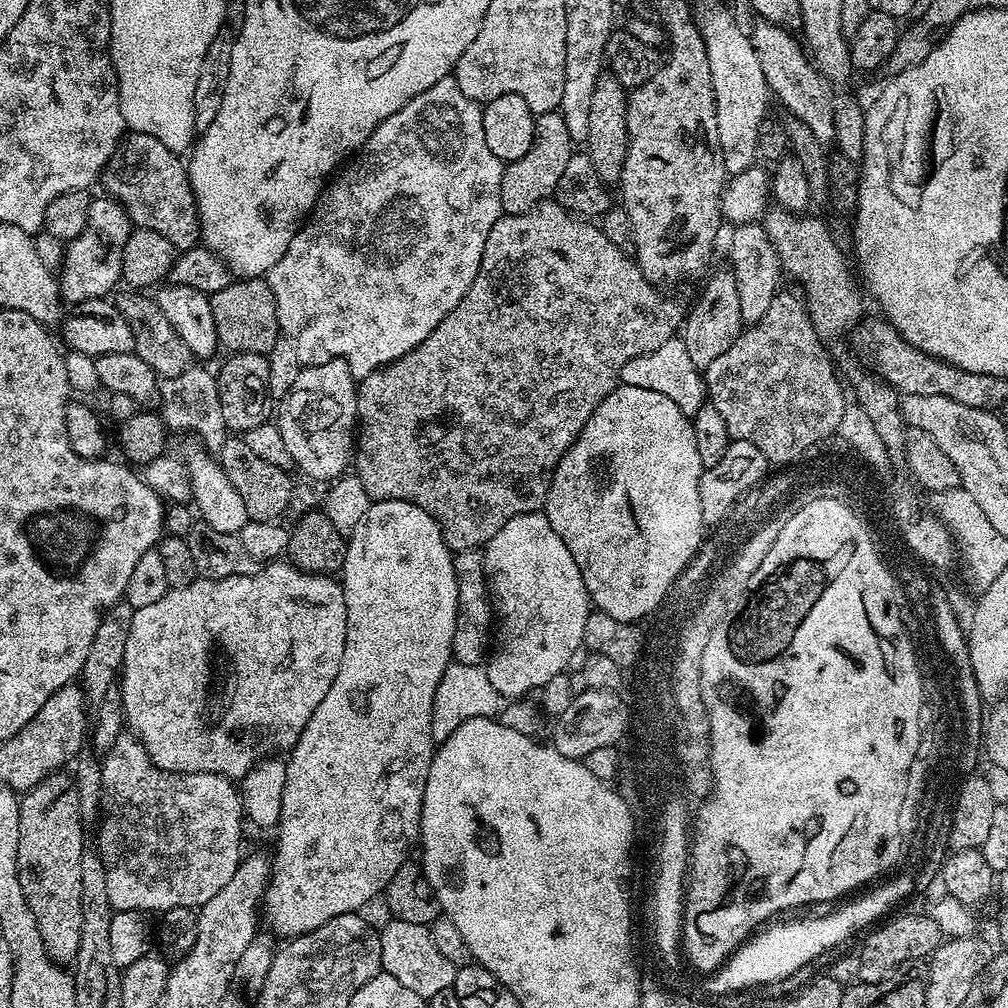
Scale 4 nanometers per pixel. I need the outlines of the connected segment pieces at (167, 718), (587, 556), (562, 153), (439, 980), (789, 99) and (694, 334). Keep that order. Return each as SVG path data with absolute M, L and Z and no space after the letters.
M268 562L260 566L252 576L205 580L197 578L181 588L169 588L168 593L151 606L135 609L126 639L124 660L118 665L123 719L131 735L140 741L148 751L148 757L159 768L167 772L209 772L229 778L247 775L258 758L269 755L272 747L290 750L298 742L310 714L318 708L318 702L326 696L326 690L338 674L342 654L346 646L346 602L344 586L339 579L331 580L331 575L318 572L304 572L291 562Z
M620 384L613 388L612 393L594 410L578 438L569 446L568 453L553 468L552 481L542 511L550 526L554 526L558 538L566 542L566 550L570 550L574 562L578 562L578 570L582 570L582 578L586 582L589 601L599 611L610 614L610 618L618 618L618 622L631 624L643 621L643 616L651 617L663 603L676 579L695 558L704 542L706 525L702 518L702 502L698 502L700 474L704 469L704 464L698 458L698 442L694 438L691 419L682 414L682 410L678 410L678 406L674 406L674 402L666 398L666 394L658 394L655 390L642 390L642 386Z
M559 111L541 112L536 116L534 138L530 150L522 158L511 161L505 167L500 183L500 207L509 216L530 210L541 200L553 195L556 183L574 153L572 135L566 130L566 122Z
M389 919L385 928L379 929L382 946L381 969L398 978L406 990L414 990L414 994L430 998L442 990L452 987L456 981L457 965L449 962L434 946L434 938L430 938L430 927L405 920Z
M756 22L752 30L750 29L753 48L757 52L759 65L762 66L769 93L784 103L793 119L810 126L810 134L814 134L821 145L831 145L836 139L836 127L829 85L806 55L805 45L792 36L795 35L789 29L769 22Z
M727 267L720 268L708 280L700 301L687 309L682 321L682 339L690 354L690 362L701 370L706 370L714 358L726 354L730 346L739 338L742 331L740 318L740 295L736 285L736 275Z

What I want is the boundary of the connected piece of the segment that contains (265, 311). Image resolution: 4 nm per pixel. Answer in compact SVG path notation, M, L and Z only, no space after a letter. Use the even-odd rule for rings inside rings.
M236 278L226 290L209 295L210 314L214 314L214 330L221 349L233 352L262 352L268 354L282 335L278 314L274 306L274 294L267 279Z

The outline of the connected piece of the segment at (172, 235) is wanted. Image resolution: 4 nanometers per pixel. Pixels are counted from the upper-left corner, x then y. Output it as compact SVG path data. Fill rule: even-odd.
M129 131L117 144L114 154L98 177L103 191L126 210L133 225L149 228L166 238L178 250L197 247L200 240L200 219L192 188L188 185L186 164L177 153L166 150L158 138Z

